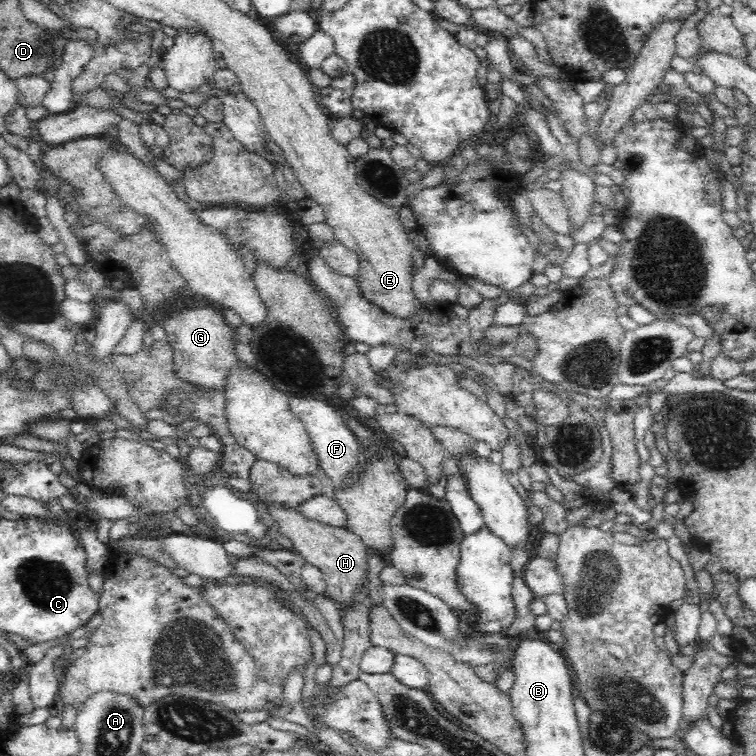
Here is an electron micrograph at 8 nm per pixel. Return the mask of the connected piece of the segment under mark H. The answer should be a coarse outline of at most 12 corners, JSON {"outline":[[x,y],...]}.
{"outline":[[268,504],[340,608],[364,590],[370,550],[345,527]]}

